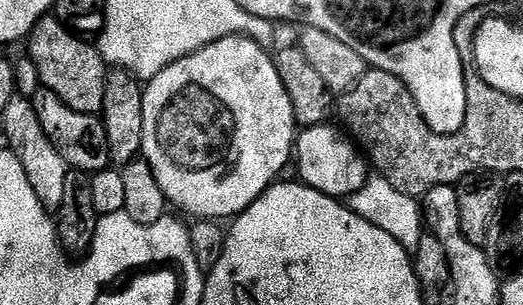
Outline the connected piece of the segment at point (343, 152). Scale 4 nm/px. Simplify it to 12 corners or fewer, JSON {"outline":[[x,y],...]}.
{"outline":[[339,126],[296,136],[299,182],[343,200],[370,164]]}

